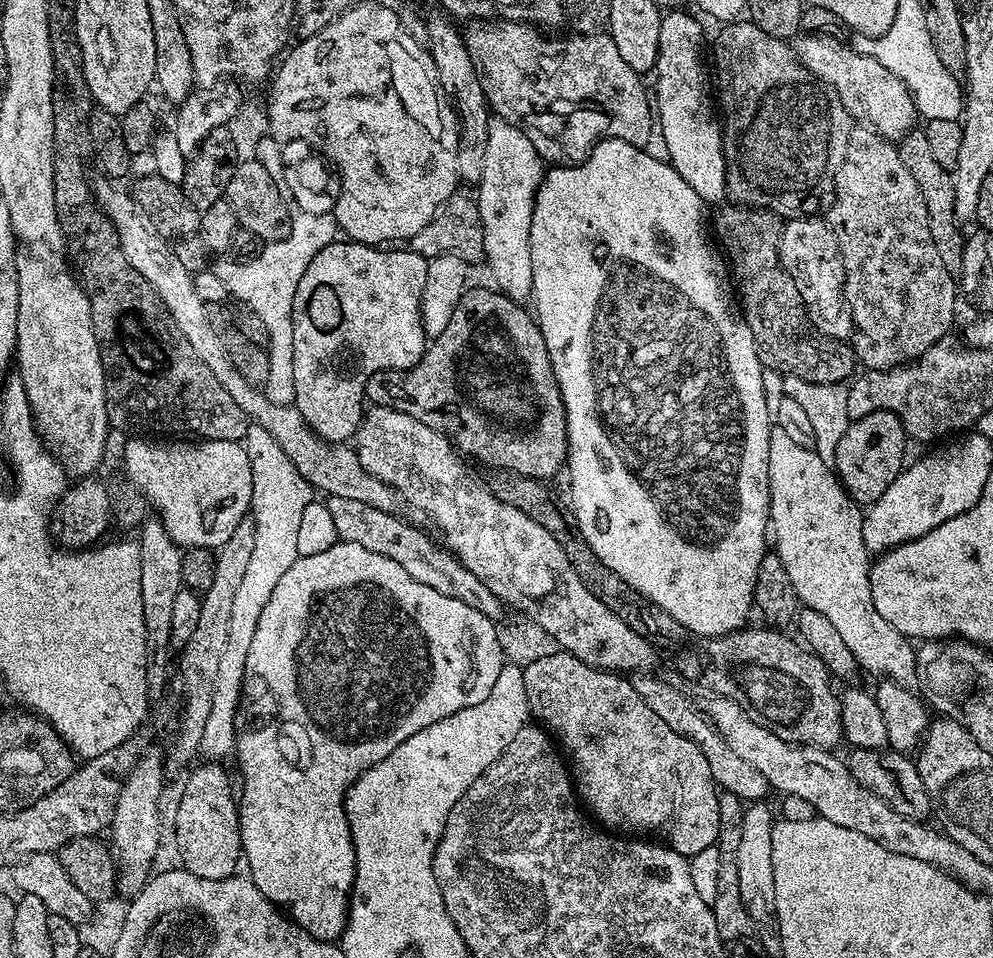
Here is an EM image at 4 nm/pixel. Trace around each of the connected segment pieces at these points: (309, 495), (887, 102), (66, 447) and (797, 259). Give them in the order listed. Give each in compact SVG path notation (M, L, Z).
M255 426L249 427L248 435L242 441L246 454L249 455L250 469L253 471L253 498L256 502L251 505L251 515L260 512L260 540L254 540L256 552L250 550L250 560L252 568L246 566L248 576L243 576L241 584L238 586L238 594L234 594L234 606L230 610L230 634L226 640L226 650L222 650L222 662L218 662L218 674L216 675L216 689L214 690L214 702L210 710L210 718L206 722L206 734L202 734L200 752L205 757L213 761L223 761L223 756L231 757L236 747L236 735L234 734L234 718L236 717L236 707L240 701L240 687L244 681L244 671L246 670L246 654L250 654L250 641L254 638L254 630L258 630L258 618L262 615L262 609L266 606L266 601L270 598L274 586L278 586L278 578L290 570L290 566L298 556L298 530L296 520L302 522L302 510L314 498L314 489L311 484L298 474L294 462L286 458L286 450L274 442L274 438L264 428Z
M800 34L794 40L796 59L806 66L806 70L813 72L836 91L853 121L873 128L887 140L899 141L900 137L917 127L918 111L910 90L873 56L857 52L855 47L844 46L841 41L832 40L829 36Z
M20 250L16 254L16 273L18 274L18 322L16 323L16 355L14 357L14 368L18 373L18 378L26 390L28 405L32 408L32 421L36 423L36 435L44 441L48 451L55 456L60 465L63 466L65 473L72 472L76 478L88 478L93 475L92 472L104 460L104 447L108 444L108 432L110 425L108 423L108 399L106 398L106 378L104 377L104 367L102 358L98 350L98 342L94 338L92 329L92 319L90 318L90 302L80 281L67 267L63 268L56 260L51 260L48 256L35 256L35 251Z
M820 218L789 219L780 230L780 261L798 286L812 325L830 338L851 341L854 329L844 303L844 267L832 227Z

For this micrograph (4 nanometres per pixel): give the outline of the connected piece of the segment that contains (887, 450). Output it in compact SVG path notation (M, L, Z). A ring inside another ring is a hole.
M892 412L866 414L849 423L846 434L842 434L842 442L838 442L834 471L840 475L838 480L844 491L857 504L870 506L875 500L882 498L882 494L886 494L886 486L890 486L890 482L898 478L898 474L902 471L902 450L905 439L902 422Z

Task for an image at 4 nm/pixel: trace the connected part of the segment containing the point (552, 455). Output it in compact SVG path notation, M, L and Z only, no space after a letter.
M469 287L465 291L464 297L458 302L457 309L454 310L453 317L446 325L446 330L442 330L442 334L436 336L431 343L425 347L424 357L410 369L385 370L375 372L368 379L368 385L364 391L365 397L373 405L391 406L394 410L402 410L406 414L410 414L414 418L418 418L418 422L426 422L426 426L430 426L430 430L438 430L438 434L445 436L452 443L453 448L465 457L473 456L476 460L481 460L484 464L496 468L492 470L503 470L508 474L515 474L517 477L529 476L531 480L547 481L544 472L550 473L552 477L557 474L552 471L555 468L558 473L565 467L566 462L560 459L560 456L567 461L568 459L568 427L566 426L566 412L564 403L562 402L562 394L558 382L554 378L554 370L550 366L550 354L546 350L546 338L542 338L542 330L536 322L535 315L531 311L524 309L523 303L511 300L508 295L497 290L495 287L488 288Z

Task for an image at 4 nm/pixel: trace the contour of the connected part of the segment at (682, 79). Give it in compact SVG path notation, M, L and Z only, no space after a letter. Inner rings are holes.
M668 10L660 17L660 29L658 30L658 58L654 69L654 77L656 76L656 92L654 88L654 112L658 117L658 123L662 126L662 138L666 138L666 150L670 150L670 158L668 163L671 164L673 170L686 182L686 186L690 186L690 190L694 190L694 194L698 194L698 198L703 200L705 205L712 206L715 200L723 201L725 199L728 187L726 186L726 170L724 169L724 134L722 131L721 121L718 119L718 112L712 109L712 92L708 89L708 76L704 73L704 56L706 60L706 48L704 52L704 28L685 10Z

